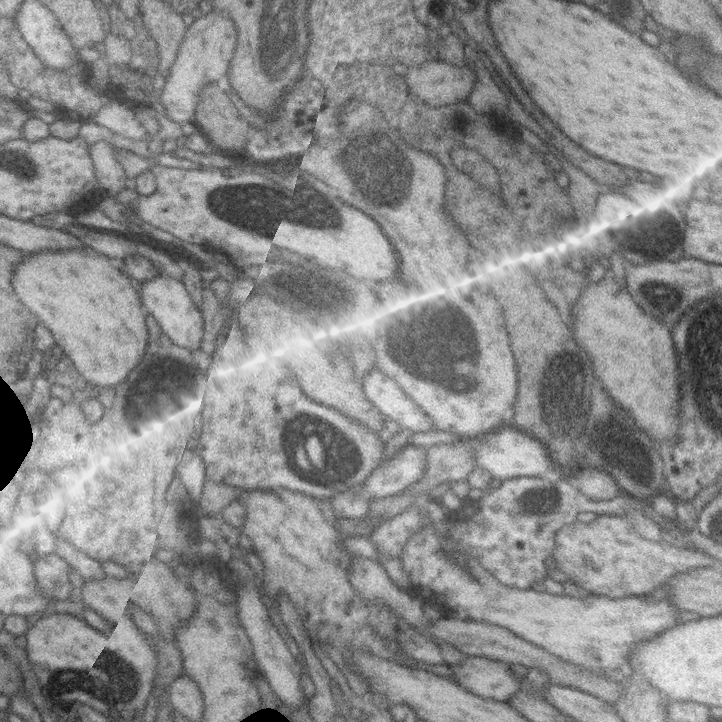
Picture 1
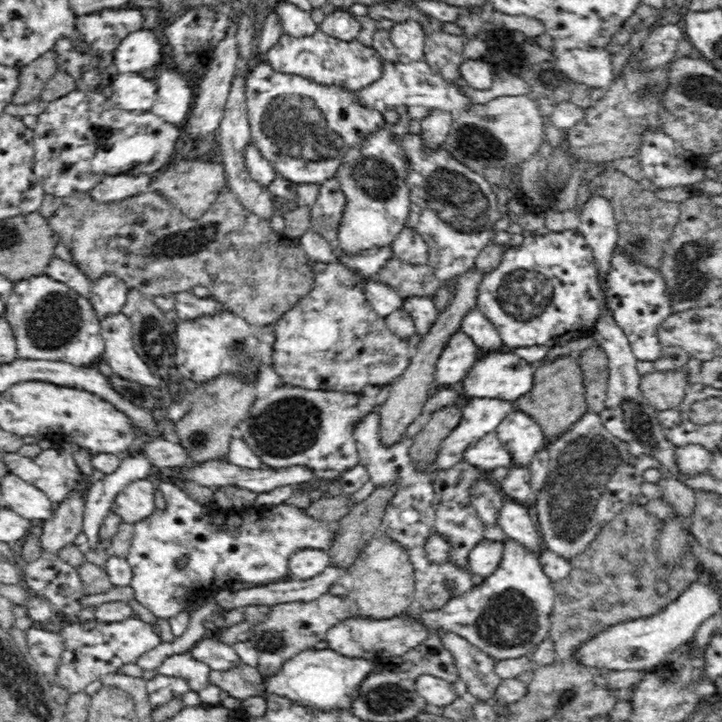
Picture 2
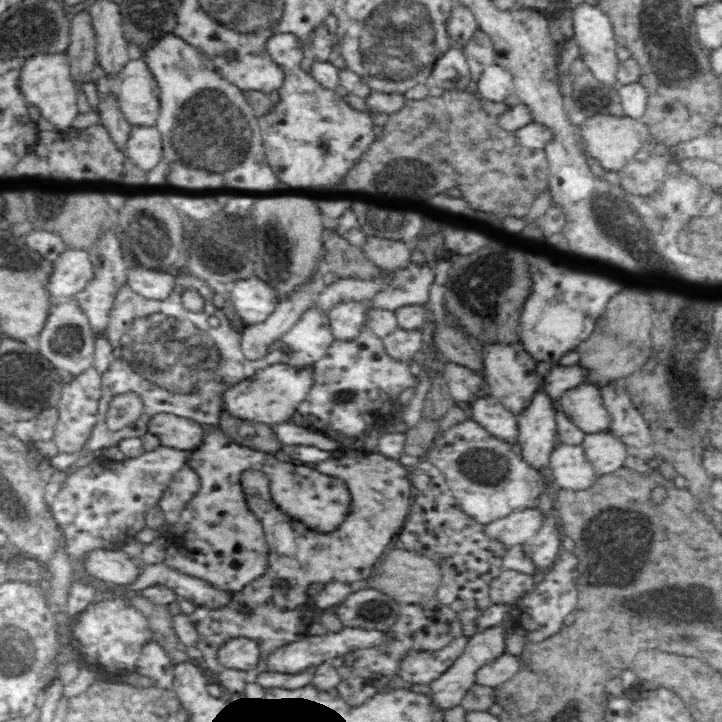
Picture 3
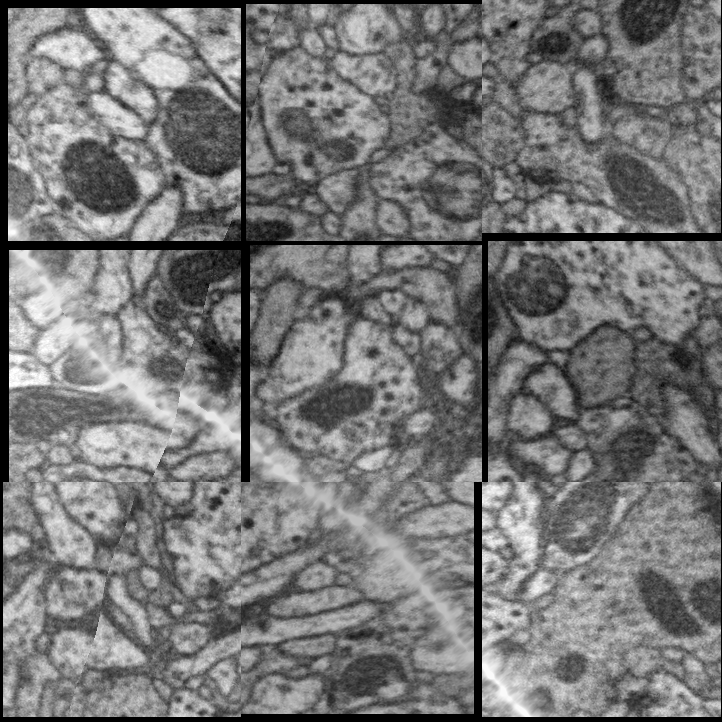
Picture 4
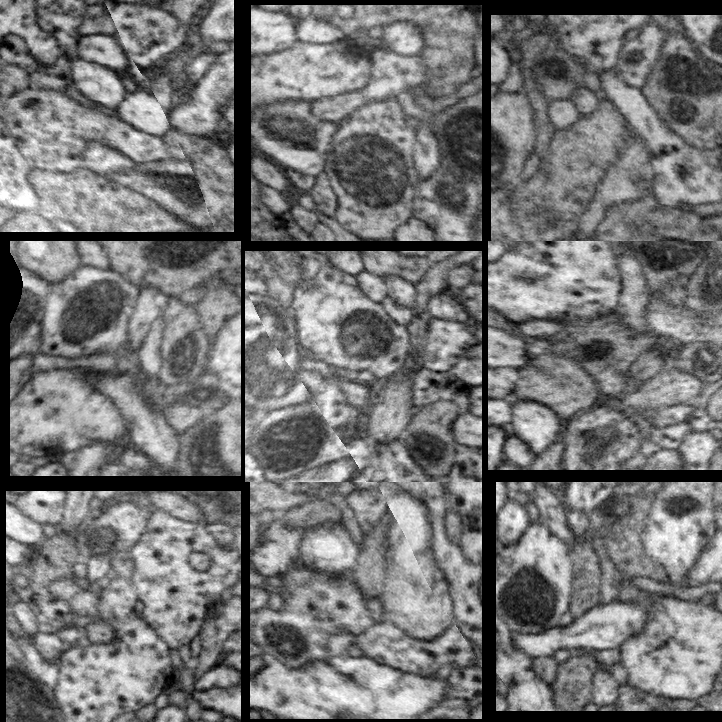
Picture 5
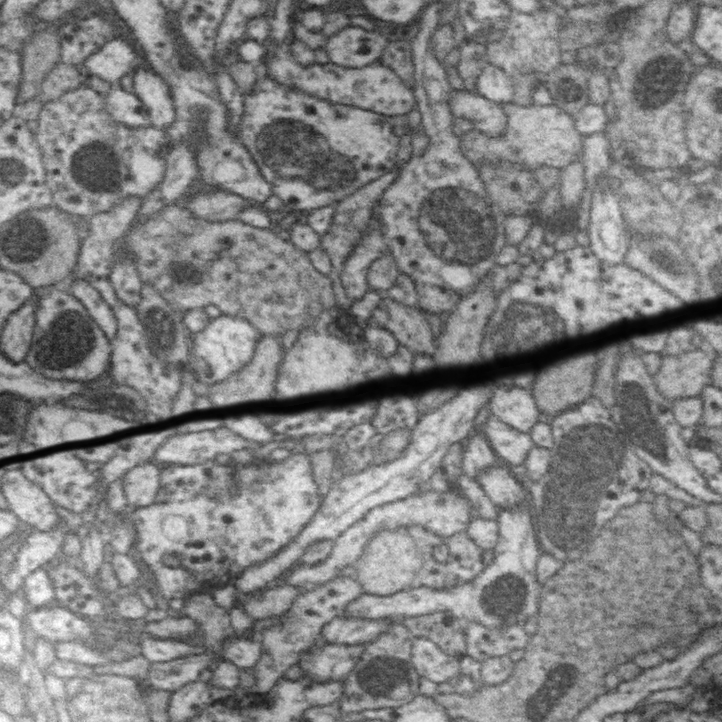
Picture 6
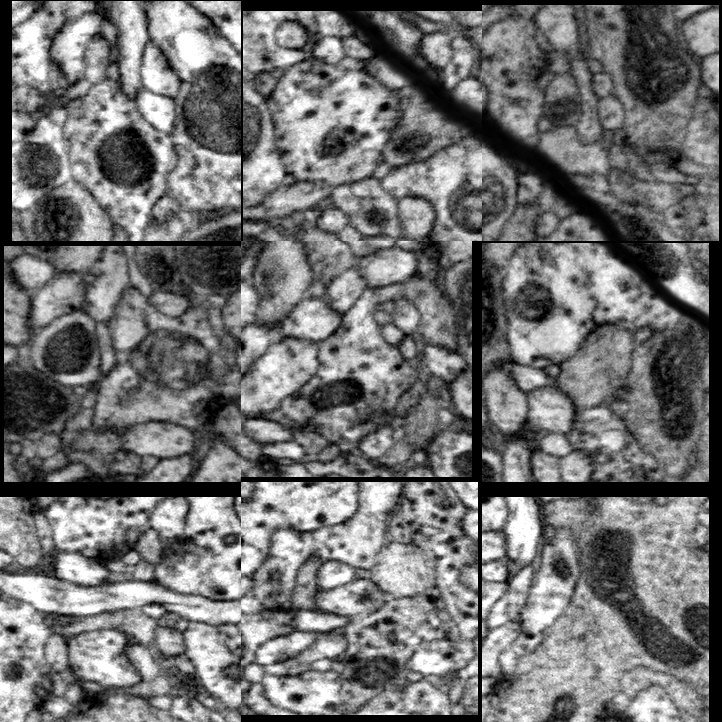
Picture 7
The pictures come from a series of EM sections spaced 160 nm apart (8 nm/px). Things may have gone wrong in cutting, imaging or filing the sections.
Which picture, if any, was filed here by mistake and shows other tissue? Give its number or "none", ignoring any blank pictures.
1

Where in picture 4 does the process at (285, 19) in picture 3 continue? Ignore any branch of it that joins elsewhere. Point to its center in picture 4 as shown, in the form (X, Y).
(221, 20)

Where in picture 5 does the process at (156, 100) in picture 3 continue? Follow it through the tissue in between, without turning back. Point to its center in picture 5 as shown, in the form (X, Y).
(149, 113)

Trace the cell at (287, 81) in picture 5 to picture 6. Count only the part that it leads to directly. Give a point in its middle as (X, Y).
(376, 88)

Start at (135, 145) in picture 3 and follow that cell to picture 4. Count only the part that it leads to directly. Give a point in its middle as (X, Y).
(110, 112)

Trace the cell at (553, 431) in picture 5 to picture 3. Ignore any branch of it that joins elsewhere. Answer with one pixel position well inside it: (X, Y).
(511, 375)

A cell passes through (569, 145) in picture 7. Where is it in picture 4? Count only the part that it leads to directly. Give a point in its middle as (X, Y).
(547, 87)

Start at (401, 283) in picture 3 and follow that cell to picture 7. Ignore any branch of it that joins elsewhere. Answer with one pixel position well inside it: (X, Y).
(358, 375)

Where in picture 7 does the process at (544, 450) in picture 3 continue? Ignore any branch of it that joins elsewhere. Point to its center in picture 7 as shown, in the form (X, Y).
(523, 530)

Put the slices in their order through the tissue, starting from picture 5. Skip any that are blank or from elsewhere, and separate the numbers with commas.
5, 2, 6, 4, 7, 3

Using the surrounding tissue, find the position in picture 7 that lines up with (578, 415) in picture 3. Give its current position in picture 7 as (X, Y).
(570, 422)

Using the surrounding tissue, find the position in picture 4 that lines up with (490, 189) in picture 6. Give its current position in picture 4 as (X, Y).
(481, 154)

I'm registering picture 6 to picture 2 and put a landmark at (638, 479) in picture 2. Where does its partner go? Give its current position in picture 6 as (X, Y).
(635, 480)

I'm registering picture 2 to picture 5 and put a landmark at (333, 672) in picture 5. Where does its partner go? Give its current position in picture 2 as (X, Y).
(301, 660)

